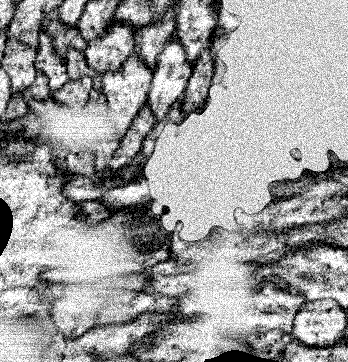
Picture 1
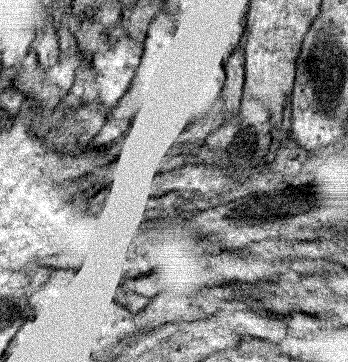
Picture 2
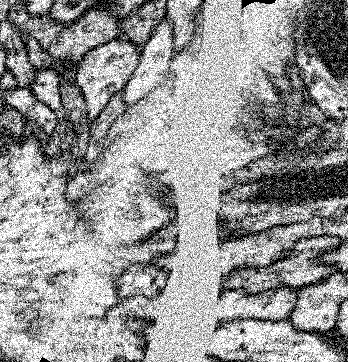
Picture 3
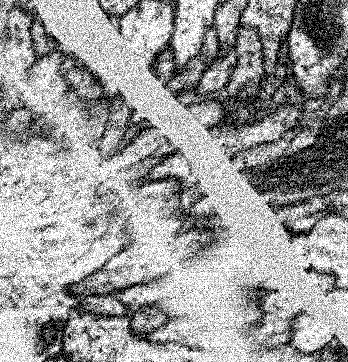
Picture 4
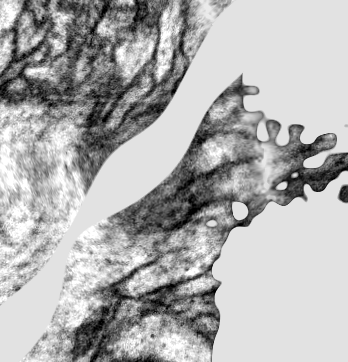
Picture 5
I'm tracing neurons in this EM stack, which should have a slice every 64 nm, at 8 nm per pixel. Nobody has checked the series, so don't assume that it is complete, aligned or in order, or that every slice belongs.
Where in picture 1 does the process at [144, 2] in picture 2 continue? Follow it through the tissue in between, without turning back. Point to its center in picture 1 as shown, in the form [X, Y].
[149, 40]

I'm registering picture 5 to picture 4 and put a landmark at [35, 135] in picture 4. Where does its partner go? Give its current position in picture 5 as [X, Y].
[29, 101]

